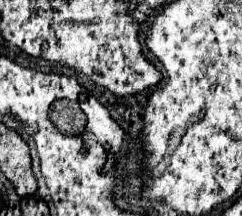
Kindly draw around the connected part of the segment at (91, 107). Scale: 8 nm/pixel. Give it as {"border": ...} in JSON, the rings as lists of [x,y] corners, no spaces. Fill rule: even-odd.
{"border":[[[89,96],[87,102],[83,102],[83,112],[87,114],[85,130],[91,132],[97,138],[99,144],[111,144],[111,150],[117,150],[117,140],[121,138],[119,124],[109,116],[107,108],[99,104],[95,96]],[[111,140],[111,142],[109,142]]]}

